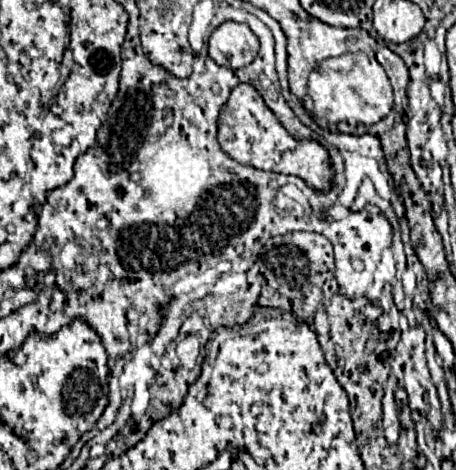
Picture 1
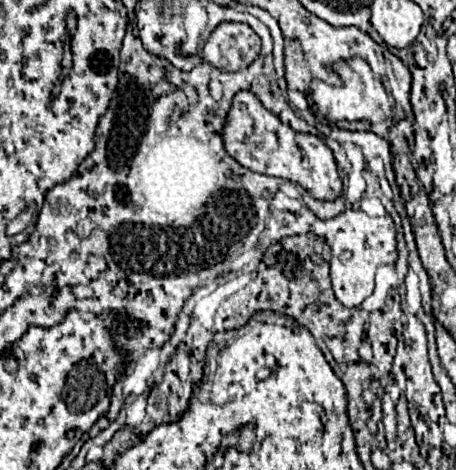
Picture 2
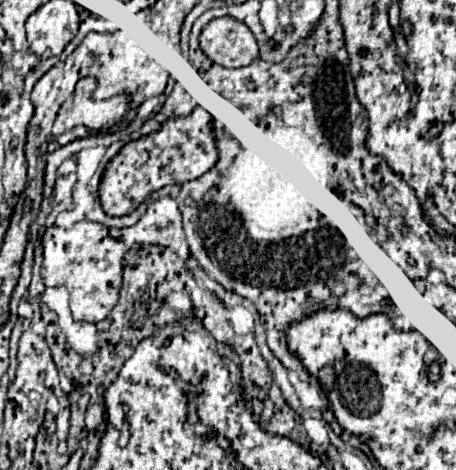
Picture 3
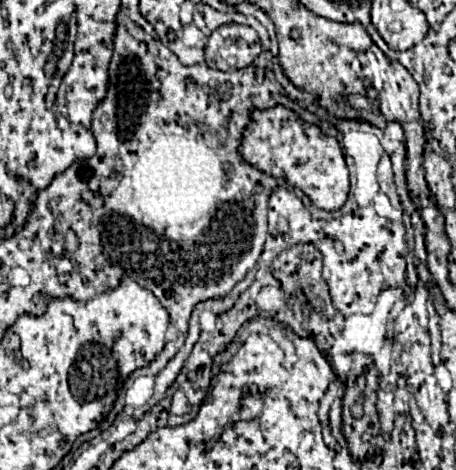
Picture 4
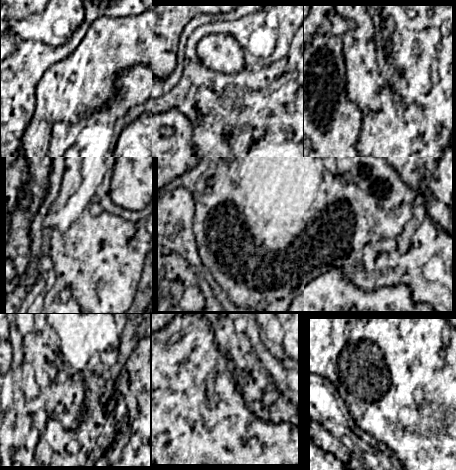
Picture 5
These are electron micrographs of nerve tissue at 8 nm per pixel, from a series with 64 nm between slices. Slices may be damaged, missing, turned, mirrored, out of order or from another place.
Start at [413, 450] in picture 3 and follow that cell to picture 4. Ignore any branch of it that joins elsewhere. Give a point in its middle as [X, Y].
[23, 418]

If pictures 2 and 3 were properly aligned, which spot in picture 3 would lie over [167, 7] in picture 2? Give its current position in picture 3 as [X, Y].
[293, 2]

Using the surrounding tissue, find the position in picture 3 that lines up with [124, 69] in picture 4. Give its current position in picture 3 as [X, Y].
[338, 61]

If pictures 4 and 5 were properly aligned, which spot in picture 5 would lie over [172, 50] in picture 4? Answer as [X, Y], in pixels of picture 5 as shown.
[282, 56]

